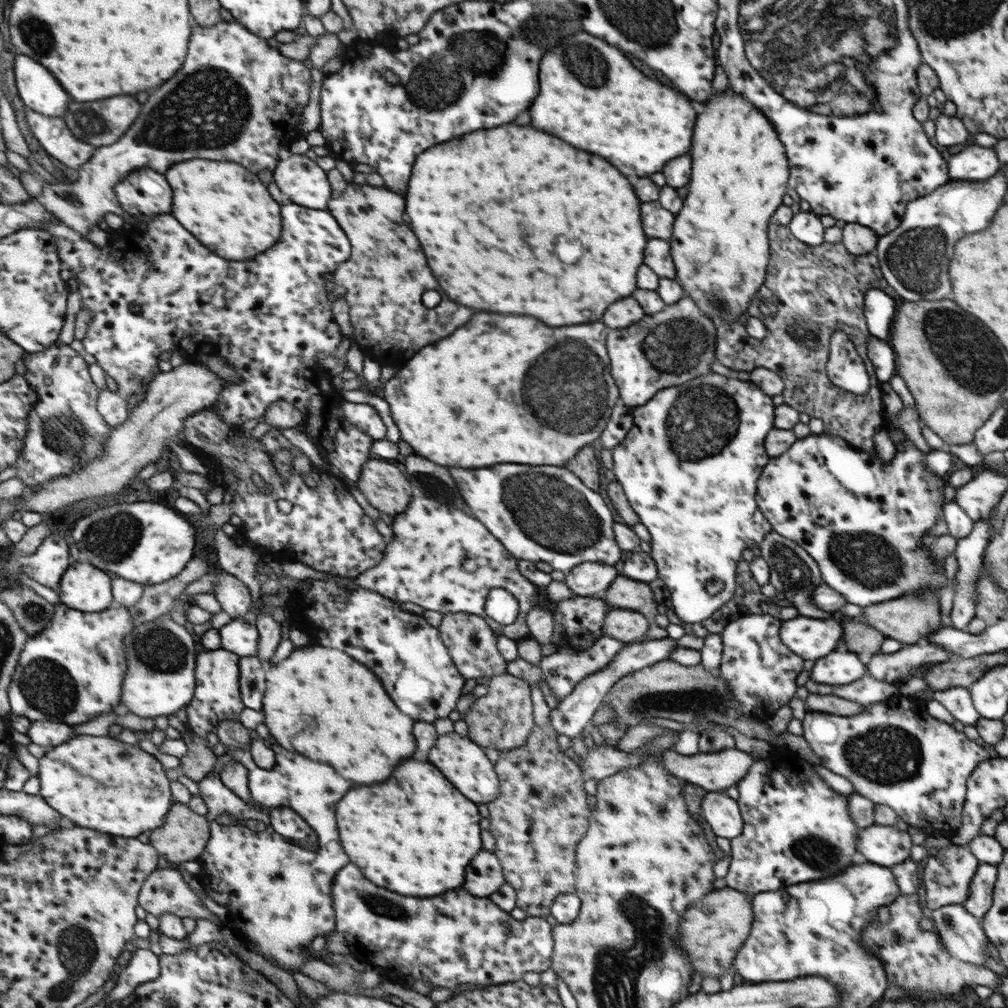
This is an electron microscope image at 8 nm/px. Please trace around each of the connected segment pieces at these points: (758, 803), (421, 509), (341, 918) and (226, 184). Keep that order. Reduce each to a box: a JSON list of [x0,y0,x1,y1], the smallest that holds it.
[[725,759,859,894],[355,488,553,640],[334,864,553,988],[165,160,284,260]]

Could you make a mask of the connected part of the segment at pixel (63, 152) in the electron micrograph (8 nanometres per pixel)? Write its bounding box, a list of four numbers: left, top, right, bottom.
[25,107,96,170]

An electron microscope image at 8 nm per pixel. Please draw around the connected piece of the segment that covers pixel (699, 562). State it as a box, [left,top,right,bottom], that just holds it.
[611,372,777,624]

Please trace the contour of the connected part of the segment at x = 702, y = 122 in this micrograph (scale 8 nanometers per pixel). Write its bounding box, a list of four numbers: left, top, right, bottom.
[667,92,789,324]

